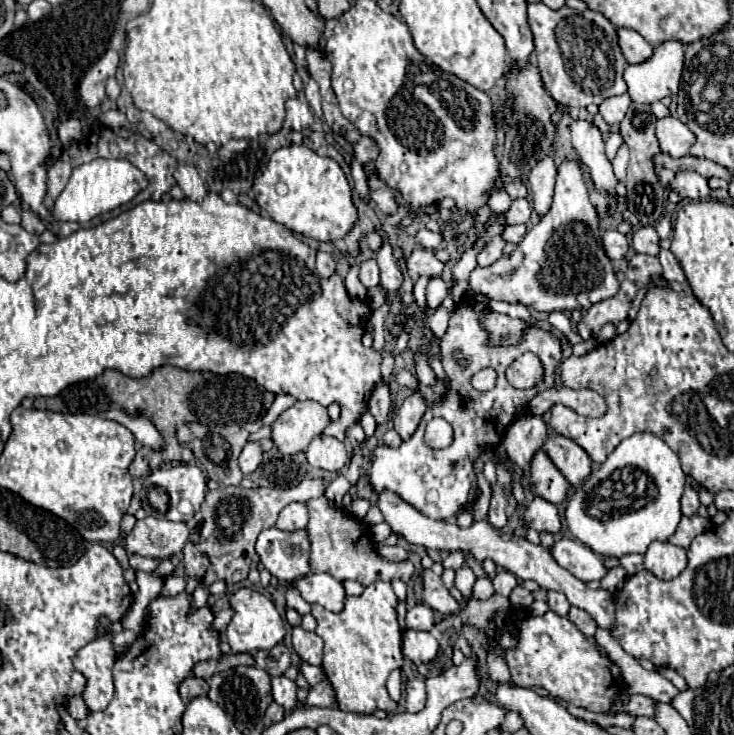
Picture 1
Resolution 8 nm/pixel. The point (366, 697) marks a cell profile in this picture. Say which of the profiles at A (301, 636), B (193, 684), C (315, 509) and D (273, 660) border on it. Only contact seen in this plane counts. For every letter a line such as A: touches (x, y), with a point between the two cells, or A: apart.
A: touches (323, 646)
B: apart
C: touches (378, 580)
D: apart

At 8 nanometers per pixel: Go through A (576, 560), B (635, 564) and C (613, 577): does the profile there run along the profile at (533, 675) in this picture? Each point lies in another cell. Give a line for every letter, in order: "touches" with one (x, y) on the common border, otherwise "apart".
A: apart
B: apart
C: apart

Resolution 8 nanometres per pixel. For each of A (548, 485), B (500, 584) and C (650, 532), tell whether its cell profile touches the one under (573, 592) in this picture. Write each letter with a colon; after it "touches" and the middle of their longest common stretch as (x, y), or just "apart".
A: apart
B: touches (510, 572)
C: apart

